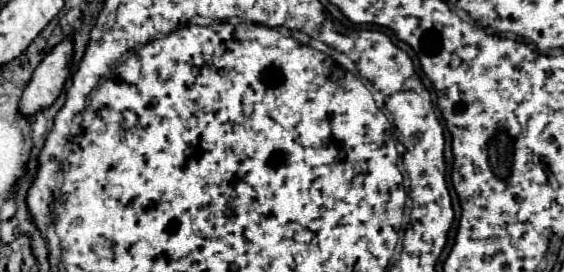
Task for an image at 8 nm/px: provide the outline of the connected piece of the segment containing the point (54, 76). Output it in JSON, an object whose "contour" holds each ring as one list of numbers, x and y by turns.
{"contour":[[66,38,40,62,30,84,26,84,22,92,18,106,18,112,22,112,22,116,34,116,54,104,64,88,72,54,72,38]]}

